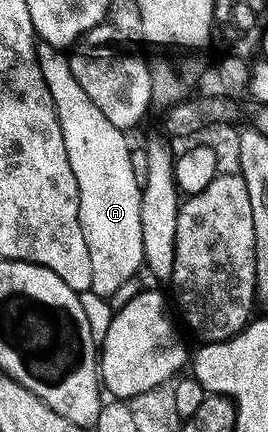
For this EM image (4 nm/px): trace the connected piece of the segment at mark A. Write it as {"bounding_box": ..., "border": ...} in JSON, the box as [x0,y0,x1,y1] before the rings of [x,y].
{"bounding_box":[37,46,145,297],"border":[[[38,46],[37,56],[51,89],[55,109],[59,113],[59,125],[63,129],[63,141],[67,141],[67,157],[71,157],[71,169],[75,169],[75,181],[79,181],[81,198],[81,228],[87,237],[87,249],[91,253],[91,266],[95,272],[93,290],[106,297],[114,297],[145,267],[143,253],[143,217],[141,216],[142,180],[139,178],[139,167],[133,164],[133,151],[129,148],[130,136],[120,131],[103,117],[98,106],[87,97],[79,82],[72,73],[70,60],[58,48]]]}

